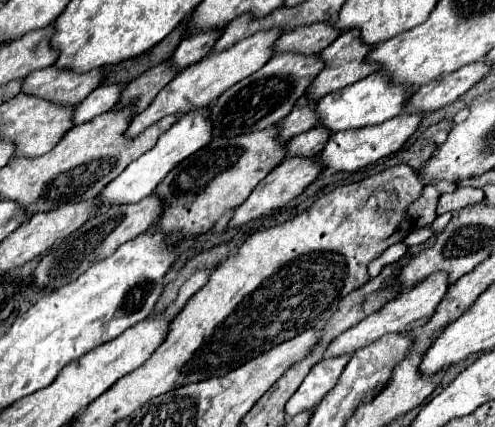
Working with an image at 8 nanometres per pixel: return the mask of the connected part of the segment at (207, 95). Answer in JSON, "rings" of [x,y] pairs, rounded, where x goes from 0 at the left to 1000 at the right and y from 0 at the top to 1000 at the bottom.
{"rings":[[[537,68],[529,77],[513,77],[513,87],[497,87],[497,96],[481,96],[481,105],[469,105],[465,115],[448,119],[448,124],[424,124],[412,138],[404,138],[400,148],[376,157],[372,166],[364,166],[311,232],[311,241],[303,241],[303,251],[287,265],[279,265],[279,274],[267,279],[255,316],[259,321],[275,321],[279,311],[287,311],[295,297],[303,297],[307,288],[323,283],[335,269],[347,265],[380,265],[392,255],[408,255],[420,251],[428,237],[436,237],[461,204],[477,199],[481,190],[489,190],[493,180],[517,171],[525,157],[533,157],[549,133],[554,133],[554,101],[558,91],[570,82],[570,68]]]}

